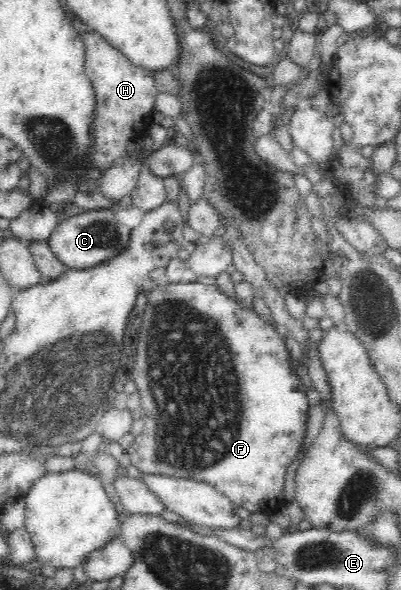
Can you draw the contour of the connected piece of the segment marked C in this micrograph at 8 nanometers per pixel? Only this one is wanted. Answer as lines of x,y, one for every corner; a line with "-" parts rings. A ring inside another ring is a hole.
102,208
83,212
58,222
48,244
60,263
71,270
82,270
97,267
117,257
119,253
125,253
129,249
129,241
131,241
131,229
123,225
113,211

